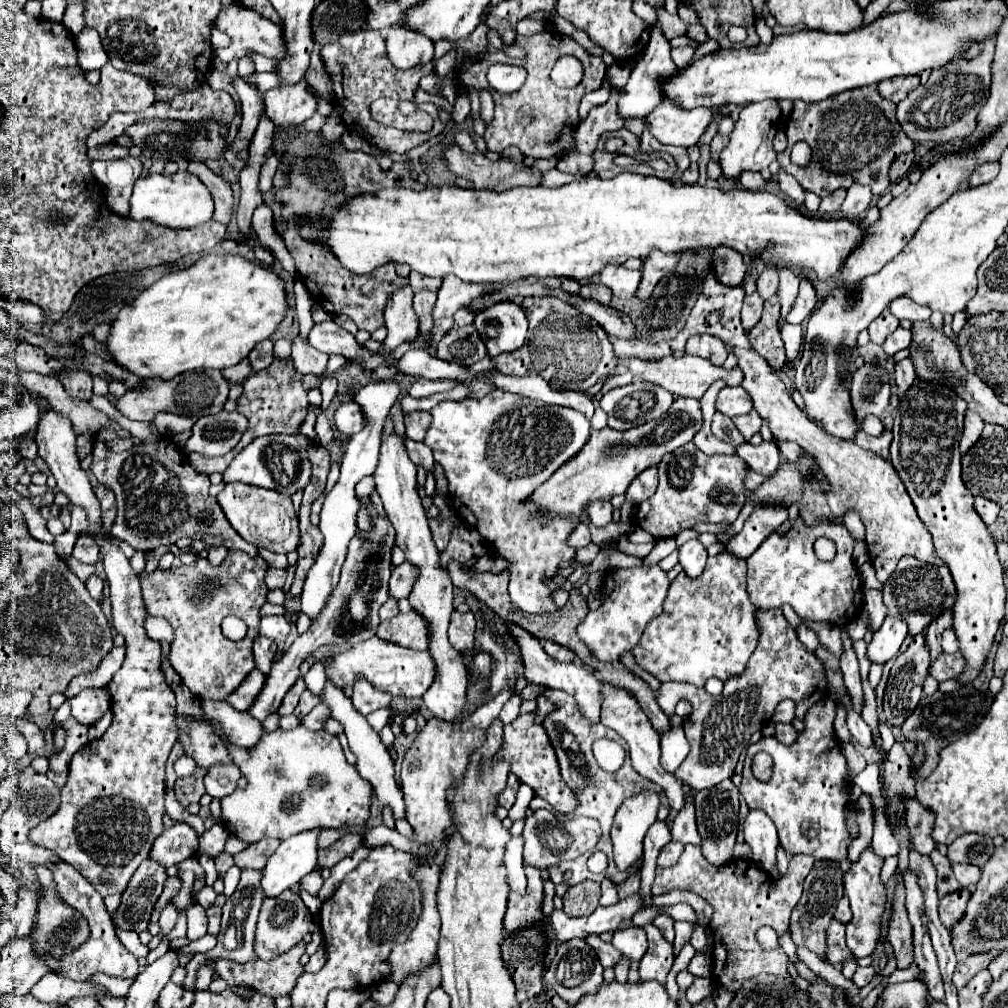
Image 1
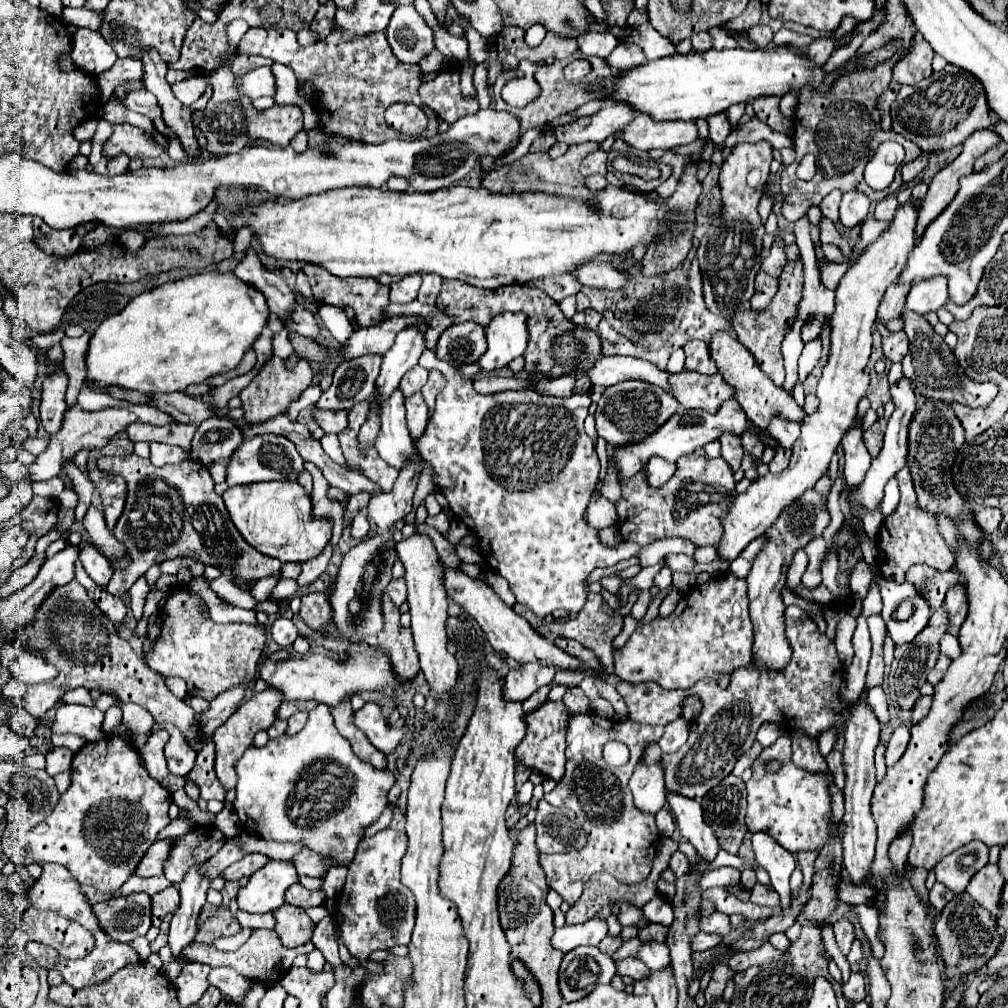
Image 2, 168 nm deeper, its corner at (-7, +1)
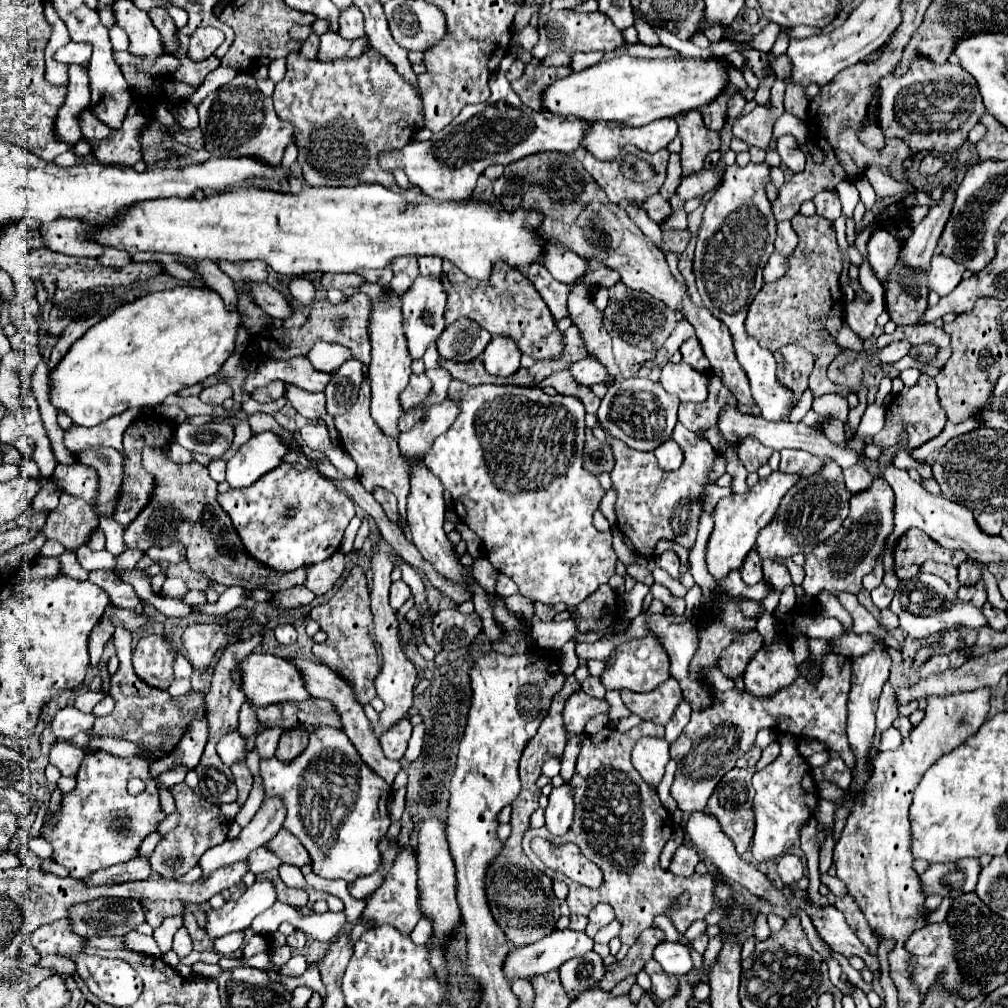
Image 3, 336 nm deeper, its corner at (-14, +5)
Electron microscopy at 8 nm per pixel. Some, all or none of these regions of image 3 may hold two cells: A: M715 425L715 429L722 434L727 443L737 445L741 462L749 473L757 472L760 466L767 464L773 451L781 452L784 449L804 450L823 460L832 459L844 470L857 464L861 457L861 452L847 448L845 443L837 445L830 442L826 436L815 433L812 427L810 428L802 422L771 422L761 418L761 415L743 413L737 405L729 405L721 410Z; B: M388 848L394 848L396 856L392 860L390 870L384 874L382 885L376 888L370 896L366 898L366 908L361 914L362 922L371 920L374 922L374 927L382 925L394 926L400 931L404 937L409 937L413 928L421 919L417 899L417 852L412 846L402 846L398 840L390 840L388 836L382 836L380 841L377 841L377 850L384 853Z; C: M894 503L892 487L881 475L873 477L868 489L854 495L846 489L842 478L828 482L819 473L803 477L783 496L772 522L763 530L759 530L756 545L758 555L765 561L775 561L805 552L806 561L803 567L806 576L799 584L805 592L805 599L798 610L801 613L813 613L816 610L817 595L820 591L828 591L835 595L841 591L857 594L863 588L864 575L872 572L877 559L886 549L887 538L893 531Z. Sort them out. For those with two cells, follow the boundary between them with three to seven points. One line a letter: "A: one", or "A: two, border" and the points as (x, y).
A: two, border (738, 445), (745, 437), (753, 437), (773, 450)
B: one
C: two, border (853, 495), (848, 501), (848, 513), (841, 526), (806, 554)

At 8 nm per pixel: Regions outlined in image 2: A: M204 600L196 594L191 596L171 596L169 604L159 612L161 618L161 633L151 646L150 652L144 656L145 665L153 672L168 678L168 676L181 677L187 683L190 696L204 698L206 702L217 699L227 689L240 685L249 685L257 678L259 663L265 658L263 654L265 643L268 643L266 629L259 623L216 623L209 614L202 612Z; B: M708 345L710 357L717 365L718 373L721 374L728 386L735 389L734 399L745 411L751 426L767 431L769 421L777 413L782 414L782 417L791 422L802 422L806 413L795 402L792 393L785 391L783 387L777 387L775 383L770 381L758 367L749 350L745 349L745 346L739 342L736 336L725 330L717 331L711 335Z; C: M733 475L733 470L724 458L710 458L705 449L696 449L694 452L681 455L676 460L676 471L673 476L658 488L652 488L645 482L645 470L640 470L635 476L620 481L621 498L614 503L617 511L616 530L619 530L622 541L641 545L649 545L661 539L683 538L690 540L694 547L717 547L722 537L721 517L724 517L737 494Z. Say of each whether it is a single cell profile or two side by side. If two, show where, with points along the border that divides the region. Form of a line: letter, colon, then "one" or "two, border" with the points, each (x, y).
A: one
B: one
C: one

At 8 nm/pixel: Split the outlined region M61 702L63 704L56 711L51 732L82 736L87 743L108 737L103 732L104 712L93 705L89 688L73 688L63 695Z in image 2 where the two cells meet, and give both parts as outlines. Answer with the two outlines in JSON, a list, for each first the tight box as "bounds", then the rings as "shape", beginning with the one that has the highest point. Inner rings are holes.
[{"bounds":[61,686,94,707],"shape":[[[78,686],[78,688],[73,688],[73,690],[69,690],[69,692],[67,692],[61,698],[61,702],[67,705],[77,704],[87,707],[90,707],[94,704],[94,701],[90,696],[89,688],[85,688],[84,686]]]},{"bounds":[50,704,108,743],"shape":[[[61,704],[56,713],[50,727],[55,734],[75,734],[85,738],[87,743],[108,737],[103,732],[104,712],[94,705]]]}]

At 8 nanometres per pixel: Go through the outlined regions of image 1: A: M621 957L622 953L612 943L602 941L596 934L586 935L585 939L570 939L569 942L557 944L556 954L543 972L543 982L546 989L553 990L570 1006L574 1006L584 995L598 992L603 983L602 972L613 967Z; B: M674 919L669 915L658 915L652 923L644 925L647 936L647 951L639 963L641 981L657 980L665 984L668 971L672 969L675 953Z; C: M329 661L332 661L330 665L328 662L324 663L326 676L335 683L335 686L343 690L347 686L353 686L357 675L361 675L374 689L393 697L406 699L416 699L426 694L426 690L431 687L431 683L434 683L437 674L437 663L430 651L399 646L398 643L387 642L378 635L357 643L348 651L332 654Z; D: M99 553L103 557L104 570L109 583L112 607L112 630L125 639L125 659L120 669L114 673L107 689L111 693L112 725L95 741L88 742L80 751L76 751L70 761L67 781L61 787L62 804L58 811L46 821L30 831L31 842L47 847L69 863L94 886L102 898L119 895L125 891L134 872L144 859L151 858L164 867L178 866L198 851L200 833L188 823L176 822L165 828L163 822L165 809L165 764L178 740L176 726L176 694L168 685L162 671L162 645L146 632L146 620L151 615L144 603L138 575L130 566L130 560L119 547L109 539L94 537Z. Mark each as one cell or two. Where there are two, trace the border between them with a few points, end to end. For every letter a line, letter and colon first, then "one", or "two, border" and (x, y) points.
A: two, border (585, 939), (585, 942), (605, 967)
B: two, border (652, 923), (661, 934), (672, 943)
C: one
D: two, border (165, 828), (153, 841), (149, 857)

